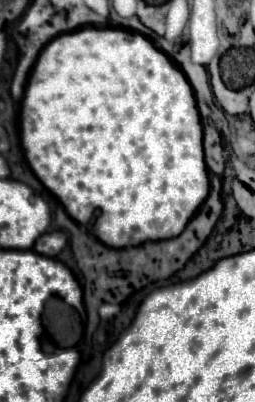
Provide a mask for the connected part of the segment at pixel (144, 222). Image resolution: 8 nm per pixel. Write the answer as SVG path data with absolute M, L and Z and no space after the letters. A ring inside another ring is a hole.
M83 28L83 30L77 30L77 32L67 32L67 34L61 34L61 36L53 38L53 42L51 42L49 46L45 46L45 50L39 54L39 58L37 58L37 62L35 62L35 68L33 68L31 78L29 78L29 82L27 82L27 88L25 88L25 98L23 98L23 108L21 108L21 110L23 110L21 140L23 140L23 148L25 148L25 156L27 156L29 166L33 168L33 172L37 174L37 178L63 202L63 206L65 206L65 210L69 212L69 216L71 216L73 220L77 220L79 224L87 226L105 246L111 246L111 248L127 248L127 246L139 244L139 242L143 242L143 240L175 238L175 236L179 236L179 234L183 232L183 228L187 226L189 218L197 212L197 208L205 202L205 198L207 198L207 194L209 194L209 176L207 176L207 166L205 166L205 156L203 156L203 126L201 126L201 118L199 118L199 110L197 110L197 102L195 102L193 88L191 88L189 80L185 78L185 74L169 60L169 56L163 54L161 50L157 50L157 48L155 48L143 34L139 34L139 32L133 34L131 30L123 30L123 28ZM67 110L71 112L71 118L69 118L69 122L67 122L67 116L65 116L65 124L63 124L63 132L61 132L61 128L57 128L57 116L65 114ZM67 130L79 130L81 134L77 136L77 134L71 134L71 132L67 132Z

